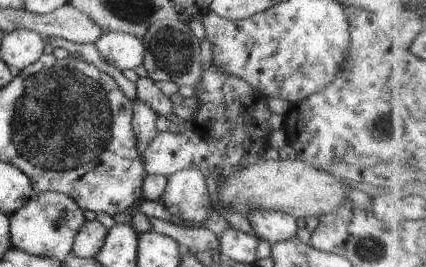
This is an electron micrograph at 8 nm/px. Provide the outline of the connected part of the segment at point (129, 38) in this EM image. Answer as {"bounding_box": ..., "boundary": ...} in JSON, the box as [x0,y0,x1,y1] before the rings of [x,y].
{"bounding_box":[95,31,144,70],"boundary":[[[119,31],[104,32],[95,42],[100,56],[119,70],[137,68],[144,61],[142,39]]]}

